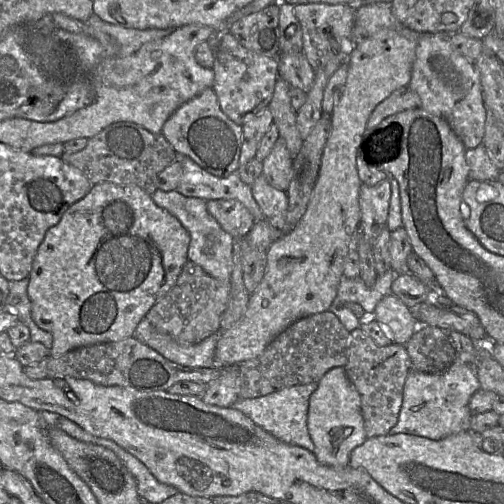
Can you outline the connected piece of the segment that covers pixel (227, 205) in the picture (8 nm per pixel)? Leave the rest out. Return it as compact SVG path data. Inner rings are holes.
M211 199L206 201L206 207L221 228L234 238L244 238L255 223L253 215L237 200Z

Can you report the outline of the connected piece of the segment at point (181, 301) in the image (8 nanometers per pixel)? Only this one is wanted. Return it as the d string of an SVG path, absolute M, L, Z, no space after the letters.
M188 260L175 284L150 308L145 318L157 332L170 336L180 345L191 346L220 330L230 291L230 280L216 279Z

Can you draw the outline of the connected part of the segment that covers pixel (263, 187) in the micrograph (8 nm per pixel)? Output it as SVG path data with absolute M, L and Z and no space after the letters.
M263 174L254 181L251 190L266 220L280 233L287 231L288 197L286 192L271 186Z

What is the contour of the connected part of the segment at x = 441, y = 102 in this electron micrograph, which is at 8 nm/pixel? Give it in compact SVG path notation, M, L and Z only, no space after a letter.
M421 33L416 46L411 79L407 85L420 98L420 109L444 119L466 149L482 145L486 107L480 75L475 64L456 52L450 43L452 33Z

